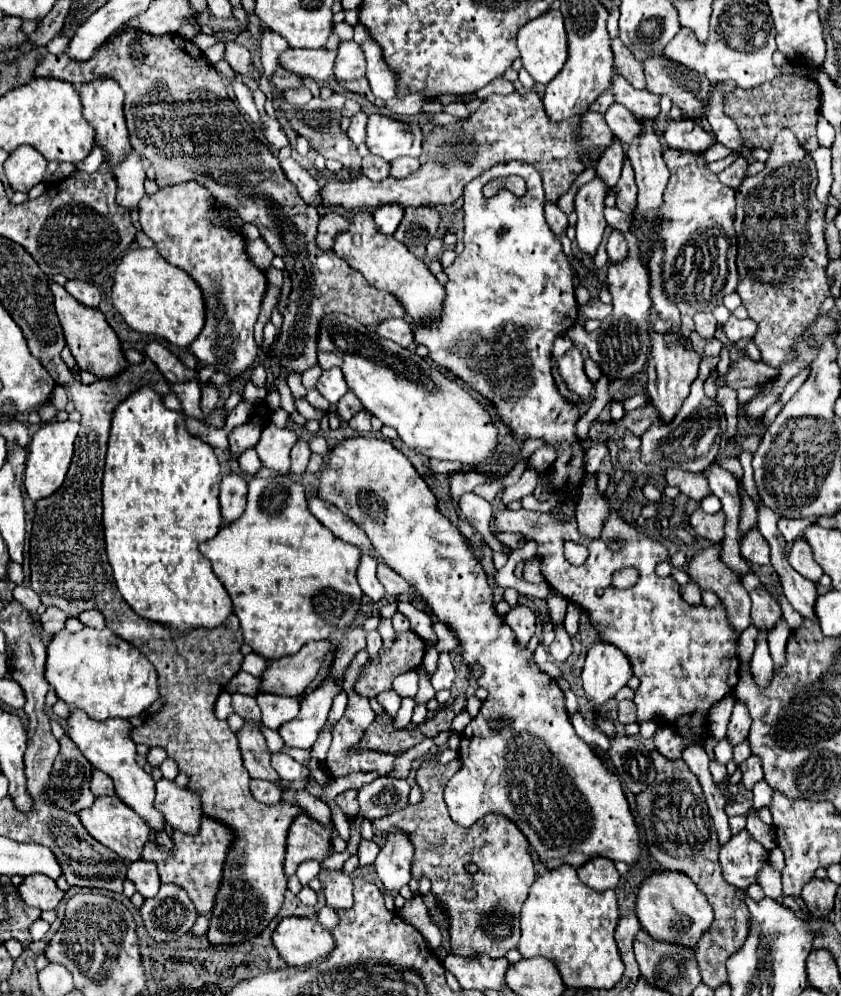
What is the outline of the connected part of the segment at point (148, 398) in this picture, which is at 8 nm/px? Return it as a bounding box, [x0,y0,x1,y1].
[102,386,234,636]

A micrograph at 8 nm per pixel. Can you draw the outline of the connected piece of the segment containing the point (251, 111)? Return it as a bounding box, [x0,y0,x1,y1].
[230,80,260,126]

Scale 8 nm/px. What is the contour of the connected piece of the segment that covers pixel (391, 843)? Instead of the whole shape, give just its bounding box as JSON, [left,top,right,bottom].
[374,830,412,894]

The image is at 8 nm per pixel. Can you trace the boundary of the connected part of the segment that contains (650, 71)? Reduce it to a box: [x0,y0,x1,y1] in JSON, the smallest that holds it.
[644,56,710,122]

